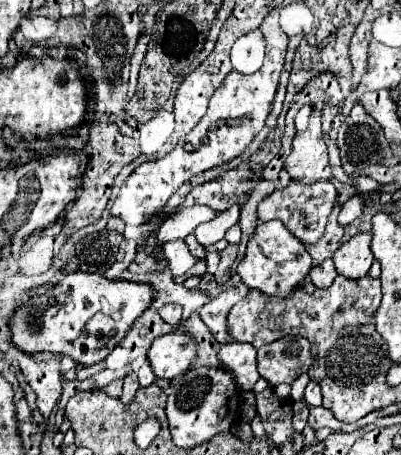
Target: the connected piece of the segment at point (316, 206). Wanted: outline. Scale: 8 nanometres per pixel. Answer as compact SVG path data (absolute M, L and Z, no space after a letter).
M290 180L290 184L282 190L272 192L268 198L264 198L258 204L258 218L260 222L268 220L280 220L302 244L316 244L320 236L324 236L324 228L328 222L328 216L336 202L336 186L328 180L318 180L316 184L304 184L298 180Z

